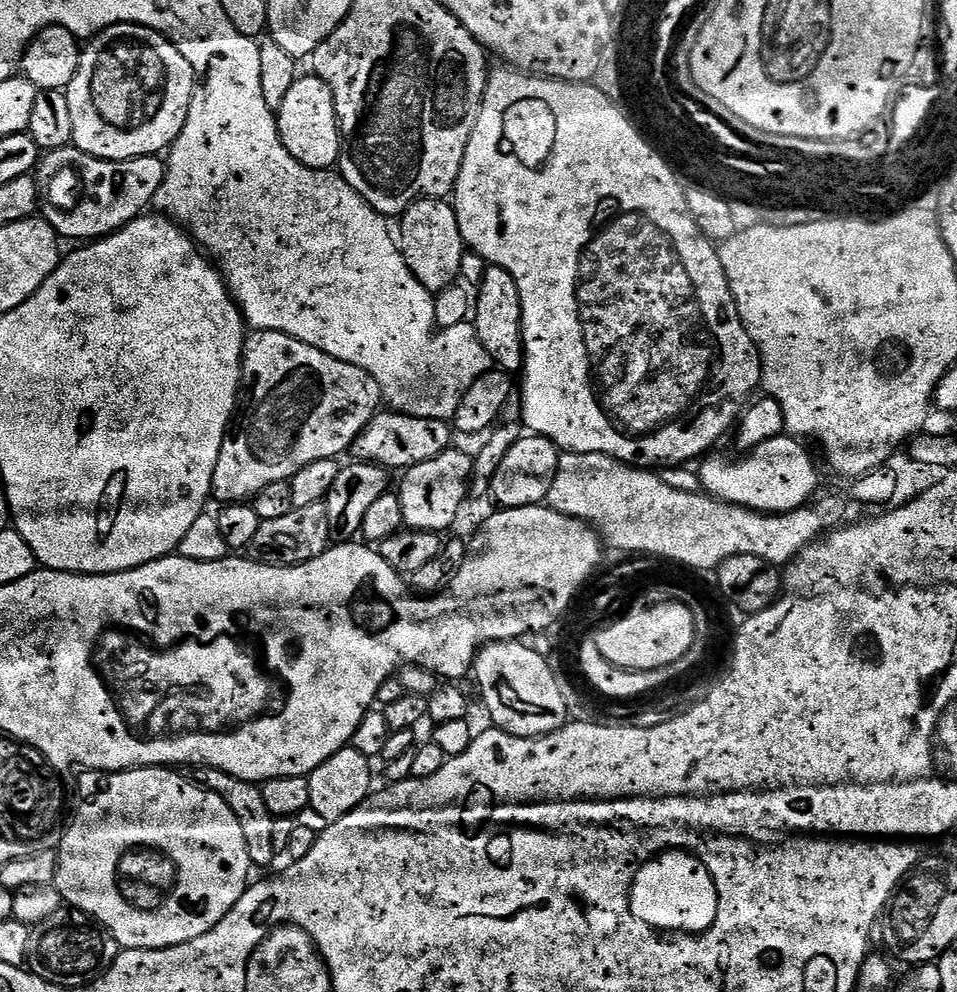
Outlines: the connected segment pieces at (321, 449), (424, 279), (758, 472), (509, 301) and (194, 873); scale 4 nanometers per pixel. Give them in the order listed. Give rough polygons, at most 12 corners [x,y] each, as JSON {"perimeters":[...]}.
{"perimeters":[[[293,336],[244,341],[212,496],[351,449],[380,384]],[[416,200],[400,251],[433,294],[455,285],[466,241],[455,207]],[[799,439],[741,460],[709,455],[703,491],[756,512],[794,511],[820,472]],[[488,266],[474,325],[504,372],[524,367],[518,286]],[[85,771],[54,888],[124,950],[214,930],[250,886],[227,800]]]}

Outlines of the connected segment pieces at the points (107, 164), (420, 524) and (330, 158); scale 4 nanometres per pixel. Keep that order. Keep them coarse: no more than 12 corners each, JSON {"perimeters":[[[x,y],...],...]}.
{"perimeters":[[[79,150],[42,208],[65,241],[119,232],[155,201],[159,155]],[[448,448],[403,473],[407,527],[441,534],[469,497],[473,457]],[[297,75],[276,112],[282,146],[332,170],[342,151],[334,94]]]}

